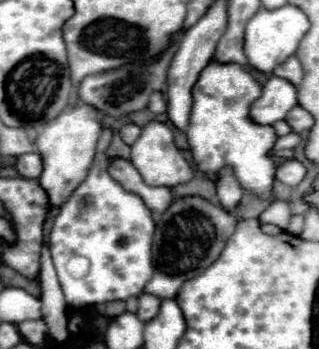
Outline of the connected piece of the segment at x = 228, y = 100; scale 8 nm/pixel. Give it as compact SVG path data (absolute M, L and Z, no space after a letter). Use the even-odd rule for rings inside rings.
M210 61L202 69L192 89L194 105L186 137L200 171L214 179L214 173L220 167L232 165L244 189L250 189L258 197L270 199L270 189L276 173L270 149L276 141L276 135L270 125L256 125L248 117L248 109L260 97L260 93L260 81L246 67L220 65L220 61Z

